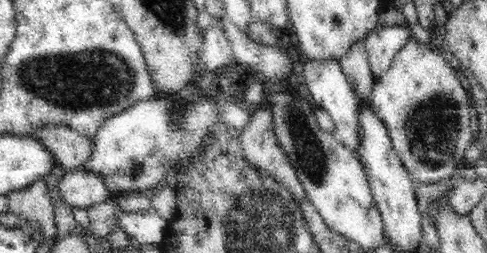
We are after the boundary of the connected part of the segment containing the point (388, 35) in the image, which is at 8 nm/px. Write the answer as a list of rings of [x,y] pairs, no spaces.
[[[380,26],[367,37],[368,61],[376,79],[388,72],[397,54],[411,38],[405,26]]]

